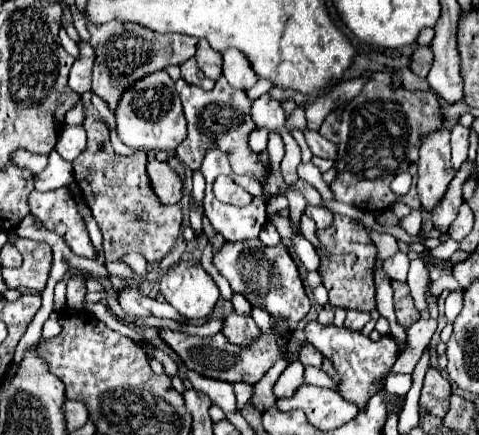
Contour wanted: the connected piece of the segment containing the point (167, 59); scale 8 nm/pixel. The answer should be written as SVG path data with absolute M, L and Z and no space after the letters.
M105 23L105 25L89 25L91 45L95 49L95 67L93 67L93 93L97 93L111 111L117 109L125 87L131 87L137 79L151 75L153 71L167 69L169 65L181 65L189 57L195 55L197 39L189 39L189 35L157 35L155 31L143 29L139 25L125 23Z

